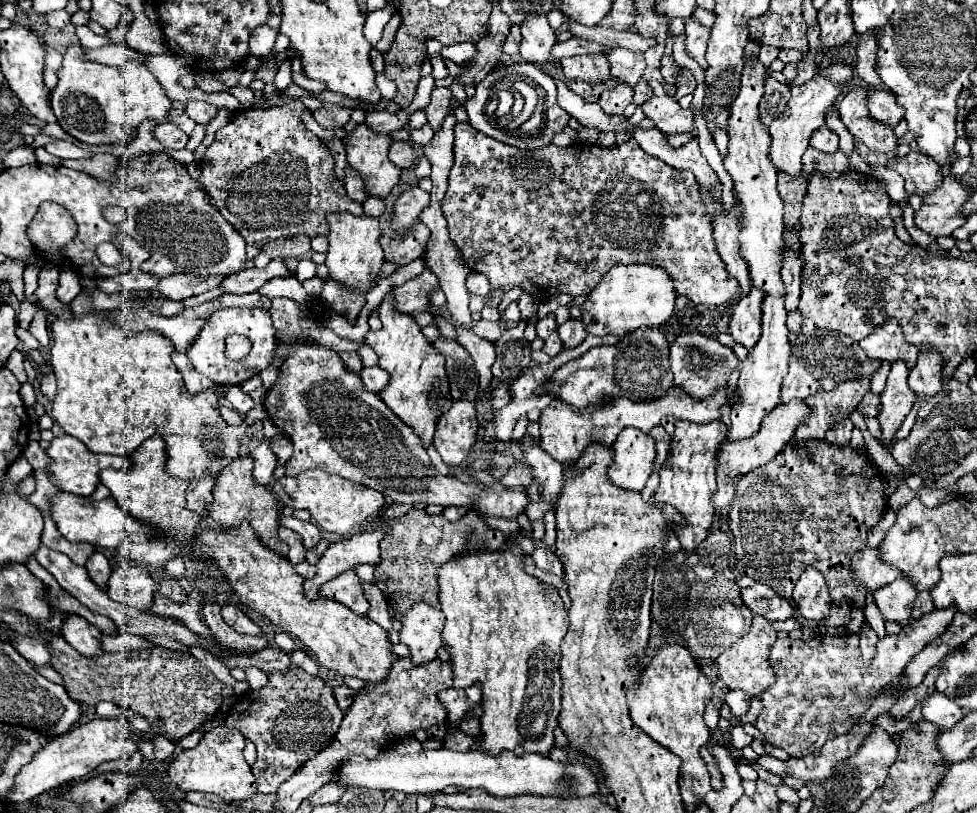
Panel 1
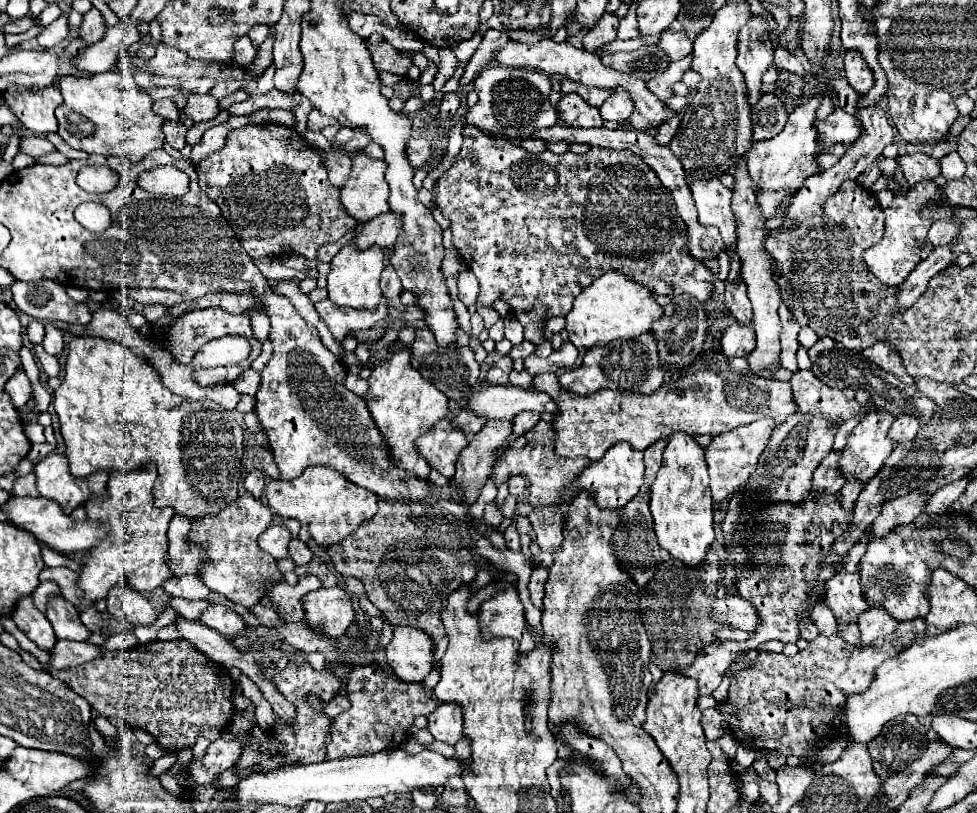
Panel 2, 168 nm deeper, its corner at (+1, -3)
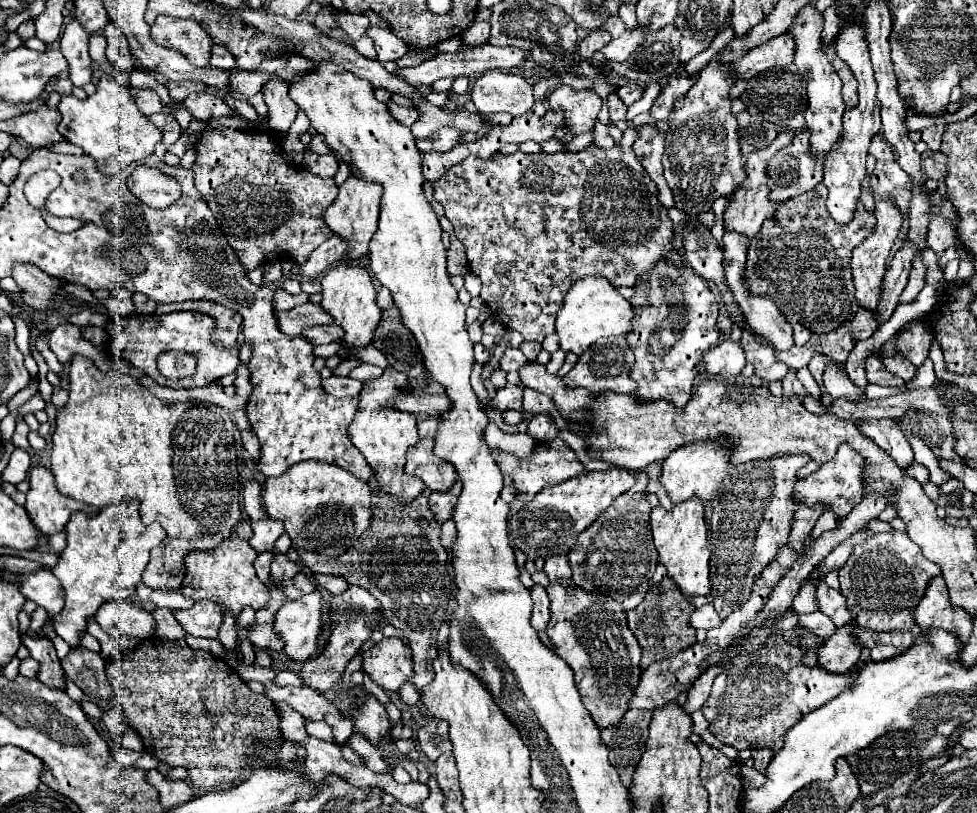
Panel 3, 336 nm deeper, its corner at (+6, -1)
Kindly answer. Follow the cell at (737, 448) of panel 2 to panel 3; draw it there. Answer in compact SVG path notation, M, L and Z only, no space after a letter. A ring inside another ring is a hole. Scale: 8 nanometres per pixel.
M696 441L670 453L670 457L664 461L660 483L664 485L672 503L688 501L690 497L714 501L724 487L724 481L728 479L728 469L728 445L724 445L724 441L716 441L716 445L708 445L708 441Z

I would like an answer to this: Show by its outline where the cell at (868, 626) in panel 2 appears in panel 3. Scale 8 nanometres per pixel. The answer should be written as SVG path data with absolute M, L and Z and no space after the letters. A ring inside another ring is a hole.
M856 623L844 625L840 629L836 629L824 643L824 647L820 647L818 651L818 667L822 667L828 673L848 673L852 667L856 667L860 651L856 649L856 645L852 645L852 627L856 627Z

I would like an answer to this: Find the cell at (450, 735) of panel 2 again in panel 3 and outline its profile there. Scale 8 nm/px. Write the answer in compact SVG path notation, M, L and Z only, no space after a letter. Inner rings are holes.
M428 721L418 729L416 743L430 761L436 761L442 753L452 753L452 743L448 741L448 725L436 725L436 721Z

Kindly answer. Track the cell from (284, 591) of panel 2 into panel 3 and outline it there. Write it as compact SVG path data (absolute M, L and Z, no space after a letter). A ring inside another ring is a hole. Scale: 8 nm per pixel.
M272 589L272 603L260 611L256 611L256 623L248 629L248 641L256 649L266 649L272 653L282 651L284 645L280 645L280 637L272 633L272 615L276 613L276 607L286 601L286 595L282 589Z

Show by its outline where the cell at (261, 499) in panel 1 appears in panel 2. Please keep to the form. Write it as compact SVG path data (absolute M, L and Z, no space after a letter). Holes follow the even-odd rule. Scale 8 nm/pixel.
M241 493L233 503L221 509L217 515L205 515L191 521L189 541L203 543L211 563L199 567L199 575L203 583L215 591L225 595L229 601L239 603L243 607L253 607L267 593L267 589L279 581L283 575L277 569L277 561L265 553L257 539L271 525L273 513L261 501L257 501L251 493Z

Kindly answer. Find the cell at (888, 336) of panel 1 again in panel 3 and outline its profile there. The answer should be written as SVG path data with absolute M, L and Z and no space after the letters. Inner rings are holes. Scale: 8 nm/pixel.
M874 355L868 357L868 361L866 361L866 379L868 379L868 383L874 383L874 385L906 389L906 383L904 383L900 377L888 373L888 371L884 369L882 361L880 361L878 357L874 357Z

